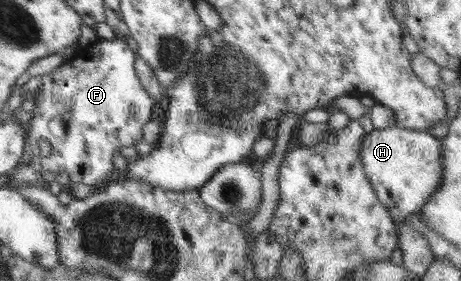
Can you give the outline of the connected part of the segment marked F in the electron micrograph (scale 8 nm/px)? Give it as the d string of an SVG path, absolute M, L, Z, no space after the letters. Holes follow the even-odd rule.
M113 39L113 40L99 40L94 46L95 53L94 56L89 58L79 58L74 56L70 60L64 62L63 65L58 66L55 70L44 74L41 77L40 87L36 90L32 99L35 102L35 109L33 110L33 122L28 125L27 135L26 135L26 144L27 150L30 154L39 160L39 166L41 166L40 174L45 181L53 181L56 179L60 172L67 172L71 182L79 182L79 184L88 184L94 188L99 188L101 184L107 185L107 180L111 174L113 174L113 157L119 153L121 146L135 146L139 141L143 140L142 130L143 126L147 124L150 120L155 117L155 109L157 107L157 102L151 98L151 96L145 91L143 85L137 77L137 72L133 68L135 64L135 50L132 46L132 43L125 39ZM39 140L47 140L51 145L51 154L49 156L44 156L39 150Z

